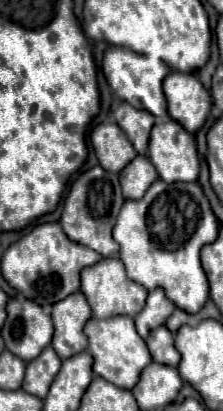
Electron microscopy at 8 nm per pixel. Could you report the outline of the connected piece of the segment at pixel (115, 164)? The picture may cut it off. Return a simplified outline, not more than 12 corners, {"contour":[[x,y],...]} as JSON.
{"contour":[[116,122],[90,134],[96,158],[108,172],[120,172],[134,146]]}

